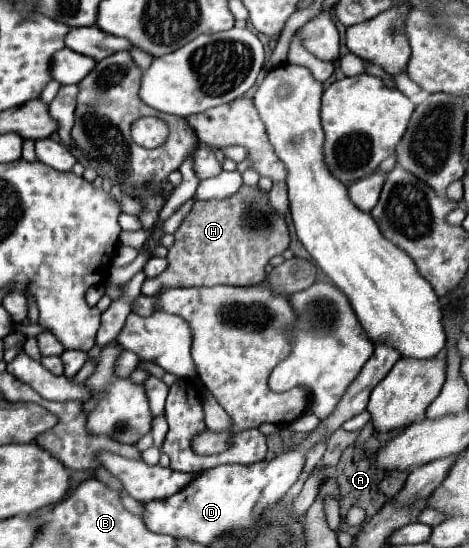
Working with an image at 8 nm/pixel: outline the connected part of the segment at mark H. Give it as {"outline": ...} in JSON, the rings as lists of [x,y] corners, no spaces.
{"outline":[[[242,186],[236,194],[222,200],[198,200],[192,210],[186,214],[178,230],[174,232],[174,244],[168,248],[168,268],[156,276],[146,278],[142,284],[142,294],[154,296],[162,286],[178,288],[178,286],[254,286],[266,278],[266,264],[272,256],[282,254],[290,246],[290,234],[286,220],[270,206],[268,192],[258,186]]]}

